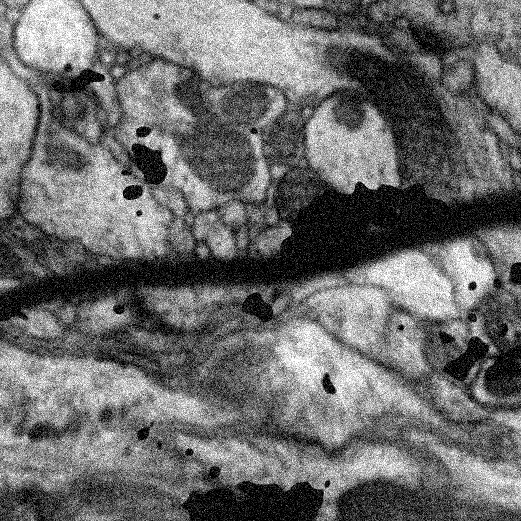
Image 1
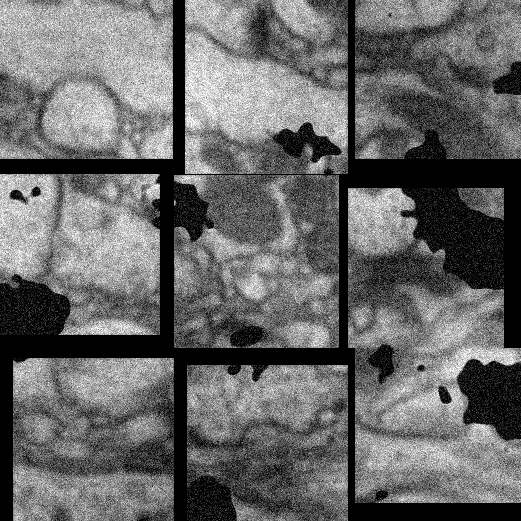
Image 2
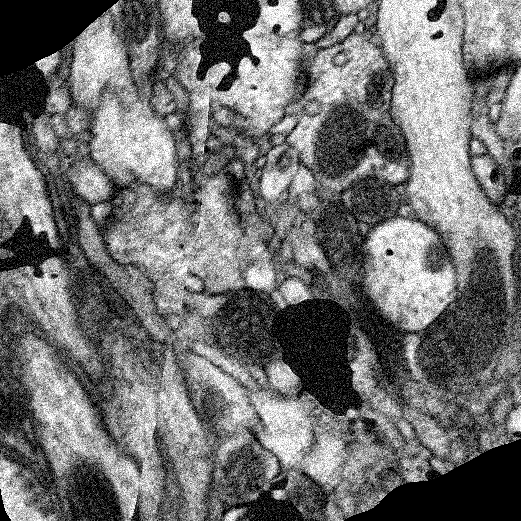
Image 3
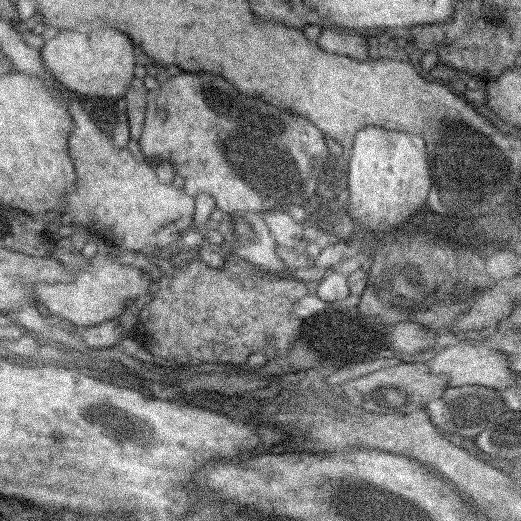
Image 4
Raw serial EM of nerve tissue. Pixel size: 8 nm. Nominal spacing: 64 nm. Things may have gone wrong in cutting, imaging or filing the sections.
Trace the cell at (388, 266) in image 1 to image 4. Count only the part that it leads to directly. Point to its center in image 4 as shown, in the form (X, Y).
(476, 366)

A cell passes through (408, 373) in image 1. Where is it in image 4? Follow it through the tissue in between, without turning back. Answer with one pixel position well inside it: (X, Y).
(401, 390)

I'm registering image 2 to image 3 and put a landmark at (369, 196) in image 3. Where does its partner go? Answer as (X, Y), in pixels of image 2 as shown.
(311, 202)

